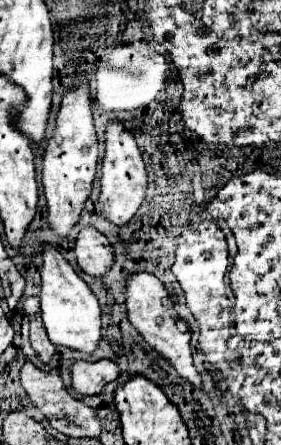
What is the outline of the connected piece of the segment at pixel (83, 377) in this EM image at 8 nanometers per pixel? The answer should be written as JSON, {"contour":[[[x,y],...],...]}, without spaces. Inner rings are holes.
{"contour":[[[112,360],[98,362],[74,362],[72,364],[72,384],[80,394],[102,394],[104,386],[120,376],[120,368]]]}

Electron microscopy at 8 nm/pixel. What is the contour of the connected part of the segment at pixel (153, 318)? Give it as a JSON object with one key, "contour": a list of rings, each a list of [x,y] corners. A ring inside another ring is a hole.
{"contour":[[[148,272],[132,274],[126,284],[126,304],[128,304],[128,318],[132,326],[142,334],[142,338],[150,344],[150,348],[156,350],[164,360],[168,360],[176,368],[180,378],[190,382],[196,390],[202,390],[202,378],[192,364],[188,324],[180,320],[178,314],[172,310],[172,298],[168,290],[162,286],[162,282]]]}

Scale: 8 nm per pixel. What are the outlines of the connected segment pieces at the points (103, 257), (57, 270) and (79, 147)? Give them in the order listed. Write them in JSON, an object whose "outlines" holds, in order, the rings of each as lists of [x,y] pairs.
{"outlines":[[[[84,228],[76,240],[76,258],[78,266],[94,276],[104,276],[114,264],[114,248],[106,236],[102,236],[96,228]]],[[[44,246],[42,252],[42,294],[40,308],[48,338],[56,346],[66,346],[78,352],[92,354],[98,348],[102,332],[102,312],[98,298],[92,294],[88,284],[74,272],[74,268],[64,260],[64,256],[54,246]]],[[[82,84],[78,88],[66,90],[62,108],[56,118],[54,136],[48,142],[44,154],[42,184],[44,184],[44,196],[48,200],[48,226],[56,230],[60,238],[66,238],[72,226],[78,224],[80,220],[82,208],[92,190],[96,164],[98,164],[98,138],[96,138],[92,112],[90,112],[88,84]]]]}

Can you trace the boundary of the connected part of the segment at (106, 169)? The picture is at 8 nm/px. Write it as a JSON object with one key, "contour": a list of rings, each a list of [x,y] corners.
{"contour":[[[110,122],[106,128],[106,154],[104,154],[100,182],[102,182],[100,204],[104,208],[102,216],[118,228],[130,224],[140,204],[144,202],[146,188],[148,188],[148,174],[146,174],[146,166],[144,166],[144,160],[136,146],[134,136],[126,132],[120,122]]]}

